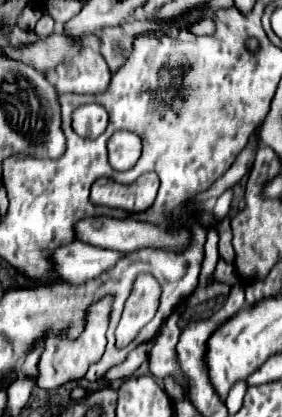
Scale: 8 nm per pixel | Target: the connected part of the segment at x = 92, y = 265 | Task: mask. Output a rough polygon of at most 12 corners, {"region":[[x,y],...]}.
{"region":[[76,240],[56,250],[54,270],[84,284],[114,268],[124,252]]}

